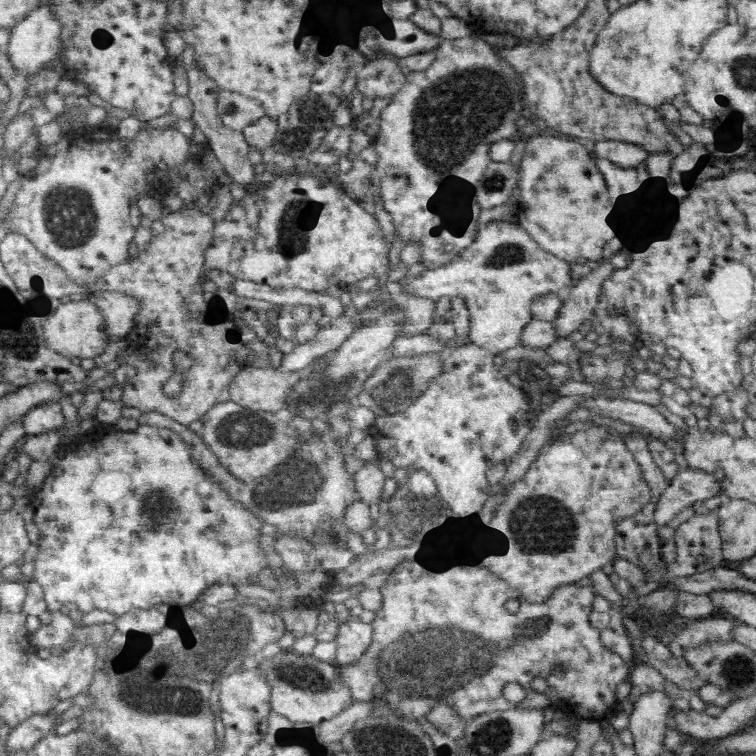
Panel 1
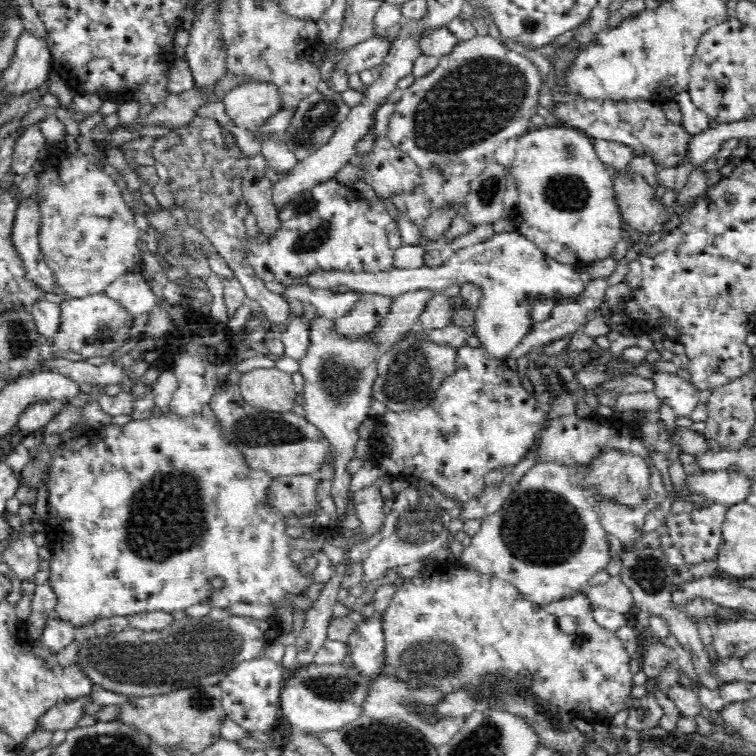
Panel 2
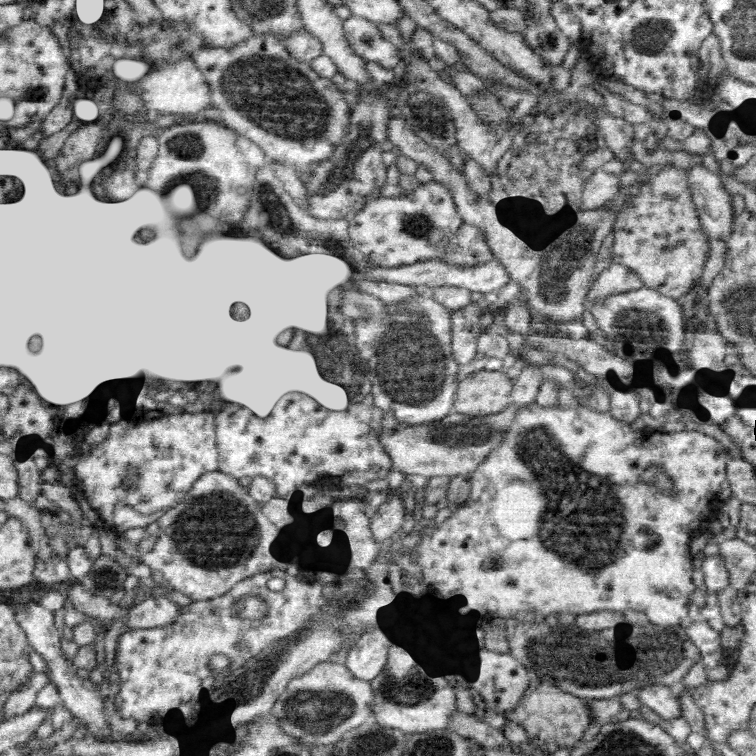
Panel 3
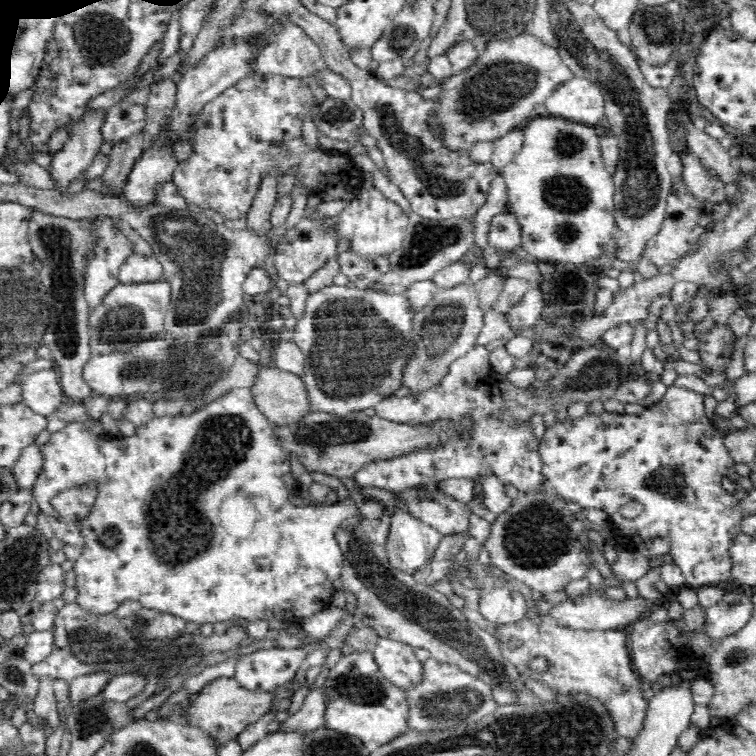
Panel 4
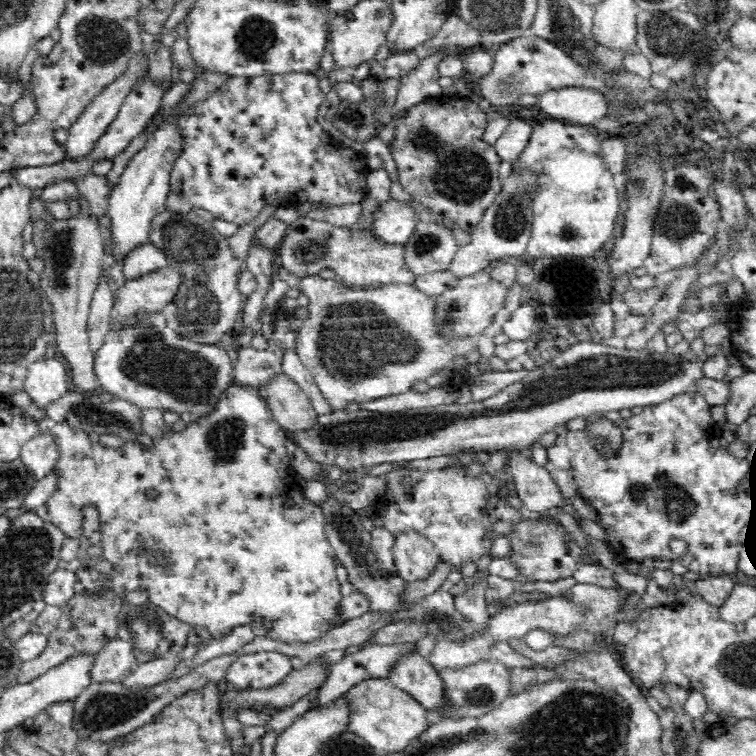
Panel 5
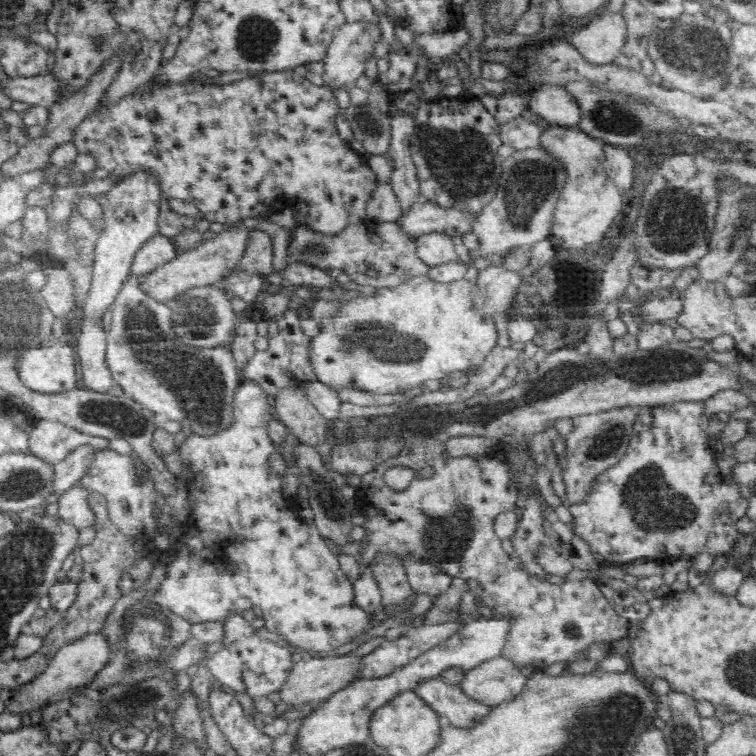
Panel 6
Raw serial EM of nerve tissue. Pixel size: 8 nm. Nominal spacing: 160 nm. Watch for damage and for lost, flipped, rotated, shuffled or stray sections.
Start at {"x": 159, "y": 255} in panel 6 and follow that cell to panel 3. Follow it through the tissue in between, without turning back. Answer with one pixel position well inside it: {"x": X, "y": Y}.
{"x": 617, "y": 278}

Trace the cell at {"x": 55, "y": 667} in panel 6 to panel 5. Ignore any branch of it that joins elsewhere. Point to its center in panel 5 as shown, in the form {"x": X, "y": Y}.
{"x": 71, "y": 679}

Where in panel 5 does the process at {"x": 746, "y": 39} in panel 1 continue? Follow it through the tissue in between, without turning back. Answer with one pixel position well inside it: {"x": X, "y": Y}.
{"x": 739, "y": 87}

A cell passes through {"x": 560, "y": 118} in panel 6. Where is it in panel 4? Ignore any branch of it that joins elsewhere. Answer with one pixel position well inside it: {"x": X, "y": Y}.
{"x": 578, "y": 100}

